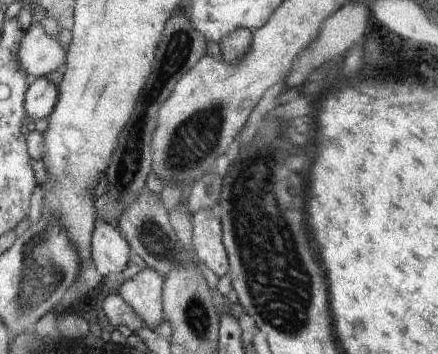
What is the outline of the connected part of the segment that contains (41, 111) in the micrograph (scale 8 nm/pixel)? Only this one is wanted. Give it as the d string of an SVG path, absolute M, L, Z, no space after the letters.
M47 76L36 77L30 81L24 100L24 110L28 112L29 118L34 118L34 122L49 118L56 102L58 102L58 86Z

